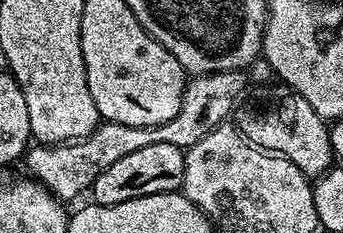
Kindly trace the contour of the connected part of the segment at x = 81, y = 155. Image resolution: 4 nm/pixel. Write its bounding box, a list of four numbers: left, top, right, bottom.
[24,69,246,203]

